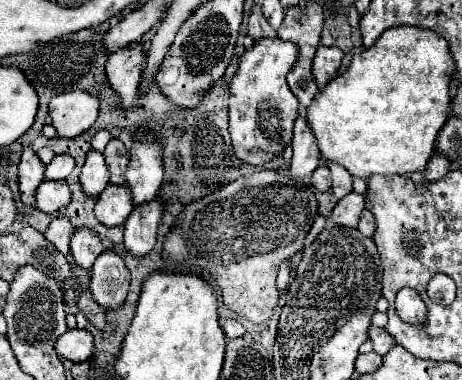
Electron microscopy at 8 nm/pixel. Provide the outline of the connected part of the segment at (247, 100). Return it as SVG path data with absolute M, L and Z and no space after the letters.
M263 37L255 41L241 57L239 69L229 85L229 133L235 155L249 165L265 165L271 157L283 151L291 141L293 121L299 113L299 103L291 95L285 75L297 59L297 45L279 37Z

